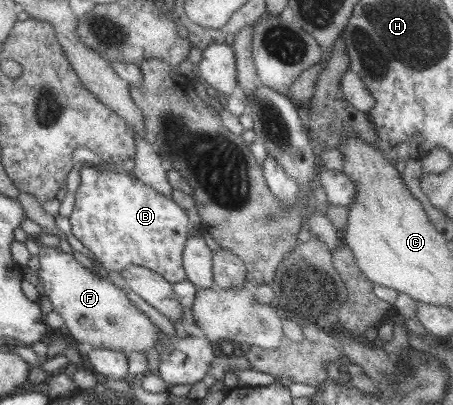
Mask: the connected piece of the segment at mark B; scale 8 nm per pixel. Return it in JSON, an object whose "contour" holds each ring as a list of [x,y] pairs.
{"contour":[[[78,167],[79,185],[68,219],[73,235],[104,269],[119,273],[128,266],[154,271],[168,283],[186,280],[181,265],[189,219],[171,196],[160,195],[130,173]]]}

